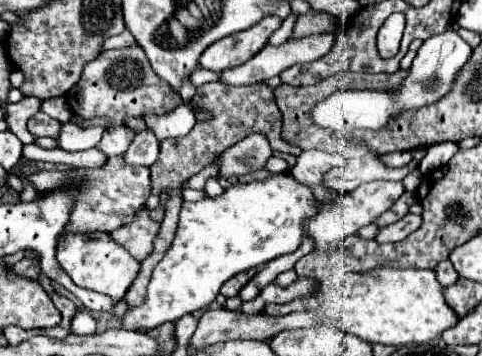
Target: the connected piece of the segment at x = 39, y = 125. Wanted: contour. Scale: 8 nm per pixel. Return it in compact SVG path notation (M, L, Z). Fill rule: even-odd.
M35 113L29 119L29 131L35 137L57 137L59 135L59 129L61 129L61 123L55 121L55 119L51 119L45 113Z

